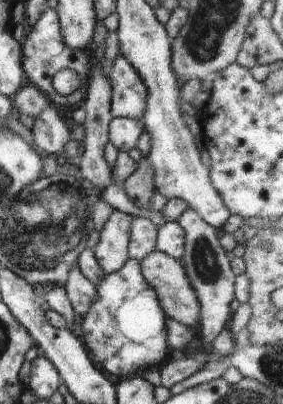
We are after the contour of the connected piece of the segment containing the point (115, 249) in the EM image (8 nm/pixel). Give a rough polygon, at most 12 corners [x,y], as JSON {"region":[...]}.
{"region":[[114,210],[93,251],[105,275],[129,261],[133,219]]}

